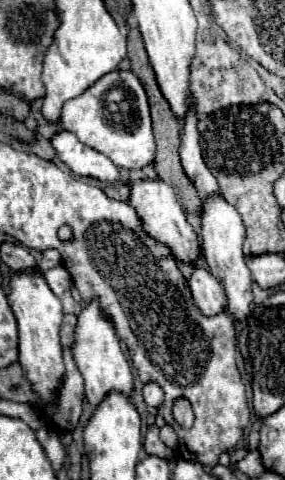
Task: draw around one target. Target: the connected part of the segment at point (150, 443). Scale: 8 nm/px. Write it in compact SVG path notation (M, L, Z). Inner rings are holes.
M149 425L145 439L143 439L143 447L149 455L157 455L163 459L171 459L173 457L173 449L169 449L165 443L161 443L159 439L159 427L157 425Z

